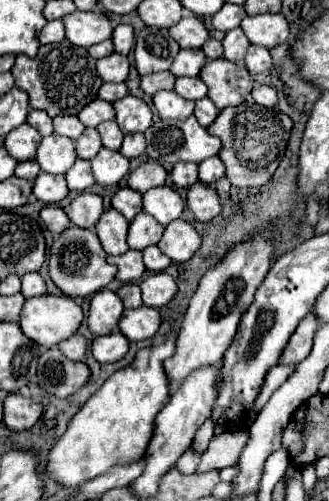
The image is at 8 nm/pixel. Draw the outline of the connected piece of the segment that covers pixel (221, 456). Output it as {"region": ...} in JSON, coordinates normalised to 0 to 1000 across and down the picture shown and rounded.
{"region":[[[687,862],[675,870],[650,870],[638,878],[632,898],[620,902],[602,942],[632,942],[632,938],[675,938],[699,930],[717,930],[729,902],[742,898],[742,886],[754,886],[754,862]]]}

